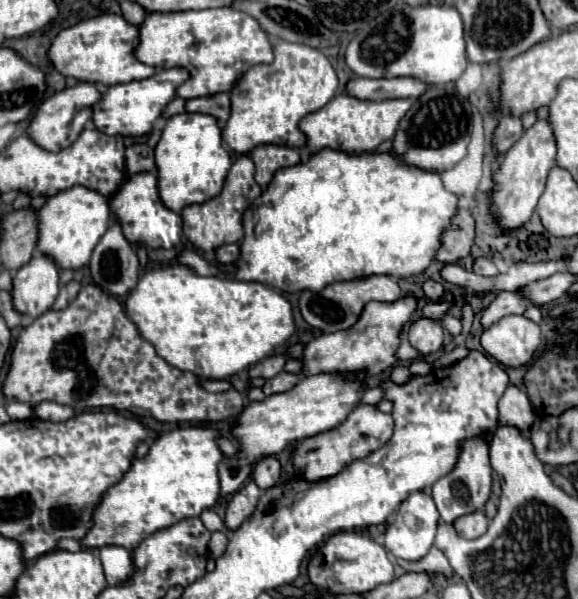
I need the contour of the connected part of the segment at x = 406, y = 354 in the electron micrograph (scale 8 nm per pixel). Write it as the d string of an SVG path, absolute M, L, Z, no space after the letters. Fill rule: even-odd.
M406 324L406 328L402 330L402 344L400 344L400 350L398 350L398 360L400 360L400 362L416 360L416 358L422 356L422 354L420 354L418 350L414 350L414 348L410 346L410 342L406 340L406 330L408 330L408 326L410 326L410 324Z

